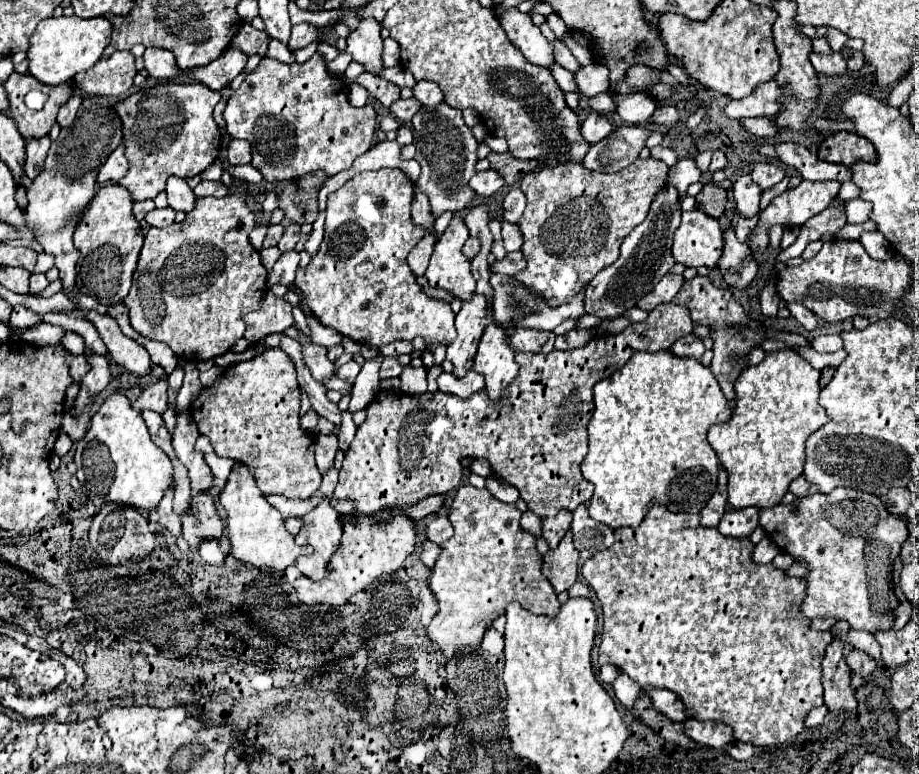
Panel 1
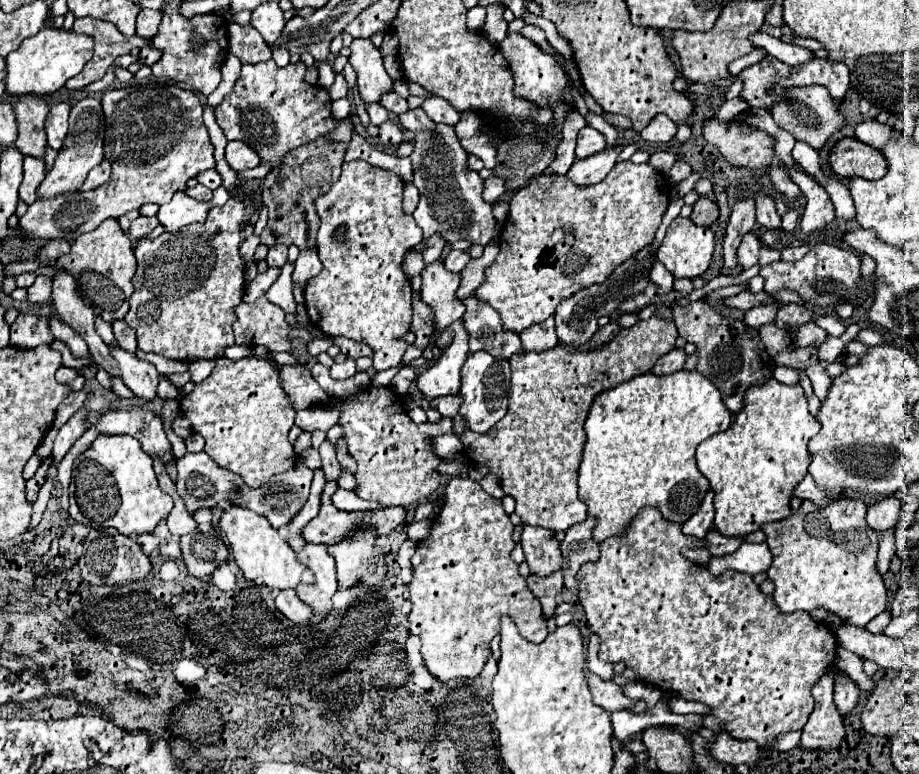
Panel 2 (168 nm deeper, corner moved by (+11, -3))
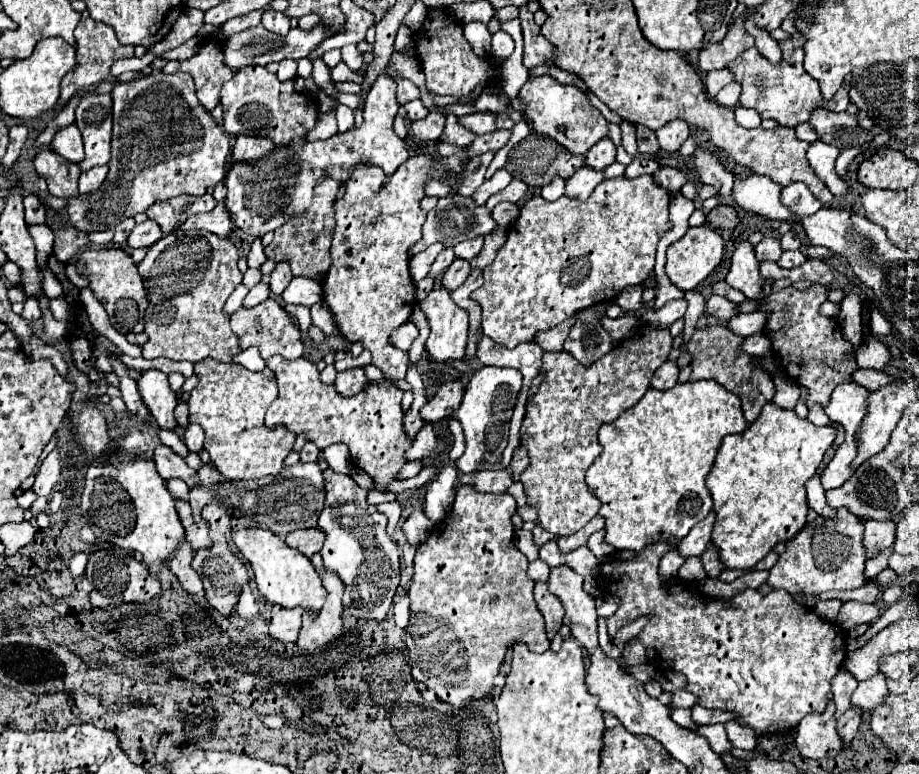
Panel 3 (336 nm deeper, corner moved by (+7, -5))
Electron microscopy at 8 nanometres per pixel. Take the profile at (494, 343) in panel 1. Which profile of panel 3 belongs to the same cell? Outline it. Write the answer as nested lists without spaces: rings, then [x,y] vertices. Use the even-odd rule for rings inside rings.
[[[481,366],[471,374],[471,380],[465,388],[463,402],[457,412],[453,412],[453,418],[457,418],[463,424],[465,432],[465,454],[455,462],[457,470],[461,474],[475,472],[481,460],[487,462],[499,462],[501,452],[507,446],[509,438],[509,422],[513,416],[513,408],[517,402],[517,394],[521,390],[521,372],[513,368],[497,368],[497,366]]]

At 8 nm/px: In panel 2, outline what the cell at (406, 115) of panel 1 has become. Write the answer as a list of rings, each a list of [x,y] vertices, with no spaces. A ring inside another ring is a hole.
[[[415,108],[415,110],[409,110],[409,112],[401,114],[399,122],[409,132],[427,132],[427,130],[433,132],[433,128],[437,126],[433,120],[429,120],[429,116],[425,116],[423,108]]]

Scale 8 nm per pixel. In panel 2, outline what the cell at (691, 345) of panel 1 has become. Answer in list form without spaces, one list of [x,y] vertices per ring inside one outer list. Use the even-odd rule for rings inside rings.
[[[673,348],[669,354],[661,356],[655,366],[651,368],[651,374],[673,374],[673,372],[679,372],[683,370],[683,364],[687,360],[687,354],[679,348]]]

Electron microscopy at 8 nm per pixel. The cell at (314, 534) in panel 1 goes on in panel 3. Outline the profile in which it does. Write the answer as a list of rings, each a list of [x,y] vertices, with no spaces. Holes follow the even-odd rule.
[[[323,568],[319,576],[327,590],[327,600],[317,614],[303,612],[303,628],[297,638],[297,646],[309,652],[323,648],[341,634],[341,612],[343,612],[341,598],[345,590],[343,580],[327,568]]]

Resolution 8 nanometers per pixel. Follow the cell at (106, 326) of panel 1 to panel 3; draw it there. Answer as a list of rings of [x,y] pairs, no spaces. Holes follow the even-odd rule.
[[[143,370],[141,376],[137,378],[137,386],[145,406],[155,416],[157,424],[161,428],[173,430],[177,424],[173,418],[173,410],[177,406],[177,394],[169,388],[167,374],[159,370]]]

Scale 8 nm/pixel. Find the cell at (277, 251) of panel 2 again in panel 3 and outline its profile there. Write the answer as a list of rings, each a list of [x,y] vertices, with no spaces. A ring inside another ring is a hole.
[[[277,262],[275,270],[271,272],[271,292],[275,296],[281,296],[281,292],[285,290],[285,286],[289,284],[289,280],[293,278],[291,274],[291,268],[289,268],[289,262]]]

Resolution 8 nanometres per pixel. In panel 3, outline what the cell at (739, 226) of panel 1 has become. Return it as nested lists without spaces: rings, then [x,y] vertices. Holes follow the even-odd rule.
[[[763,238],[757,246],[755,246],[755,254],[757,254],[757,260],[769,260],[769,262],[777,262],[779,256],[781,256],[781,246],[779,246],[779,240],[775,238]]]

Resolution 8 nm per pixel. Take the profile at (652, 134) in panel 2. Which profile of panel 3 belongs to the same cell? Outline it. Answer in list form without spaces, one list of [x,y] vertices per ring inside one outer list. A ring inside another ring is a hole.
[[[671,120],[663,128],[659,128],[655,134],[657,134],[661,150],[677,152],[681,148],[681,144],[685,142],[685,138],[689,136],[689,132],[691,130],[689,130],[687,122],[683,122],[683,120]]]

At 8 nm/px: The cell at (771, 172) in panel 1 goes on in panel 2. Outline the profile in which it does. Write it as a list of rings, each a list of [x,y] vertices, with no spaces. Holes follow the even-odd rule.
[[[765,192],[757,194],[755,204],[757,204],[757,222],[769,230],[781,230],[781,216],[775,210],[775,202]]]

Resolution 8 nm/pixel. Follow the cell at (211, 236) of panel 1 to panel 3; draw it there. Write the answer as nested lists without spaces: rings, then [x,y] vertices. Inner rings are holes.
[[[217,234],[195,238],[163,236],[149,246],[145,258],[139,262],[139,274],[149,300],[145,310],[145,334],[149,342],[143,344],[143,358],[165,356],[199,362],[211,356],[219,362],[231,362],[241,352],[237,334],[229,326],[229,316],[223,312],[229,294],[243,278],[237,260],[237,246],[229,236],[219,238]]]

